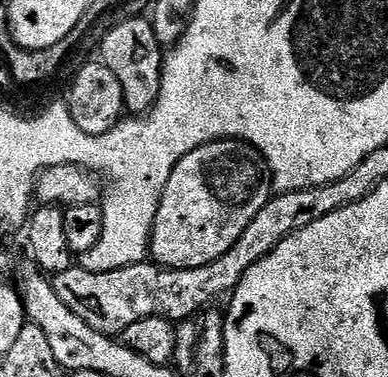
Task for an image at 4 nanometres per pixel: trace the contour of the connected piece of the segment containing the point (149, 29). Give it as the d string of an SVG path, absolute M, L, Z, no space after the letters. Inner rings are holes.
M133 17L130 21L121 21L105 38L101 41L100 60L104 61L107 67L111 67L111 72L115 74L115 79L119 79L119 87L123 87L123 99L126 110L133 115L144 115L152 109L154 103L159 99L161 90L161 66L163 64L163 46L159 39L155 39L152 20L141 17Z

